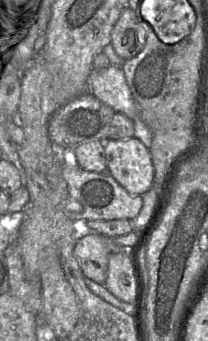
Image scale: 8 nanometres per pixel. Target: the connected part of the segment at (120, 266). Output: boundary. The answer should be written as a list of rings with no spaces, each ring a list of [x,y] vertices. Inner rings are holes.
[[[122,250],[110,254],[104,285],[119,300],[134,305],[137,285],[127,251]]]

